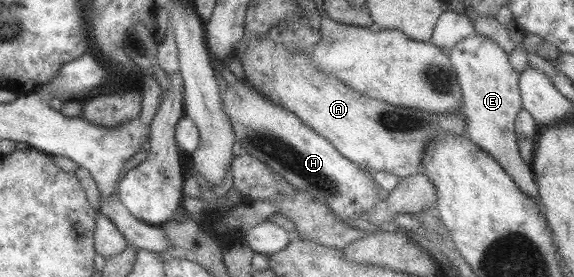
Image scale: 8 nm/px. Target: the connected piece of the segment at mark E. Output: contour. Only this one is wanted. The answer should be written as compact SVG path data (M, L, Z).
M472 33L450 47L448 57L462 93L461 110L466 122L465 136L493 157L514 184L531 197L533 205L542 210L537 186L532 178L533 169L522 160L517 148L513 125L522 105L517 82L518 72L510 66L507 55L492 39Z

